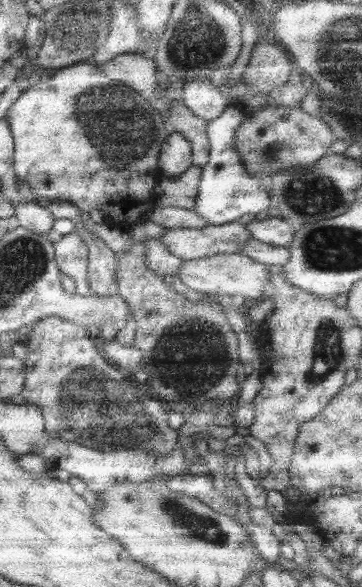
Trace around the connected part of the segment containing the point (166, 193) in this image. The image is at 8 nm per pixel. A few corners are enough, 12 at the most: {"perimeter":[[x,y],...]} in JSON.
{"perimeter":[[201,168],[156,185],[156,206],[193,210]]}

